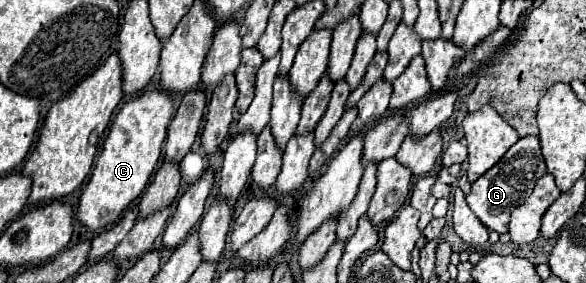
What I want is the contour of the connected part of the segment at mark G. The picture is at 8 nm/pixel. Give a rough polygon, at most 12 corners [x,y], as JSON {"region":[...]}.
{"region":[[535,135],[521,137],[465,197],[507,233],[511,211],[547,173]]}

